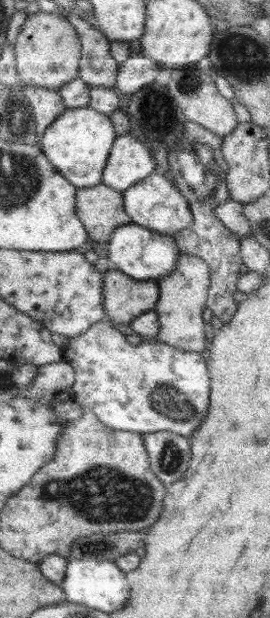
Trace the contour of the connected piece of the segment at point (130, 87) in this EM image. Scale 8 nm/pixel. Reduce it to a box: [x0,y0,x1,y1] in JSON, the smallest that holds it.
[117,55,162,95]

